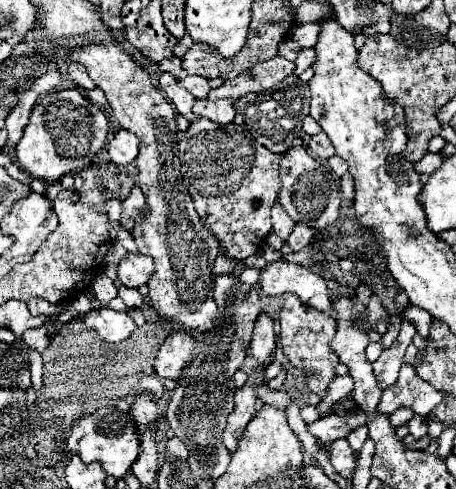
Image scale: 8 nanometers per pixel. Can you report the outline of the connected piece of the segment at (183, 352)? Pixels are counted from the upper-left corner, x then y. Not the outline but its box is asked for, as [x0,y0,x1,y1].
[154,332,196,380]

